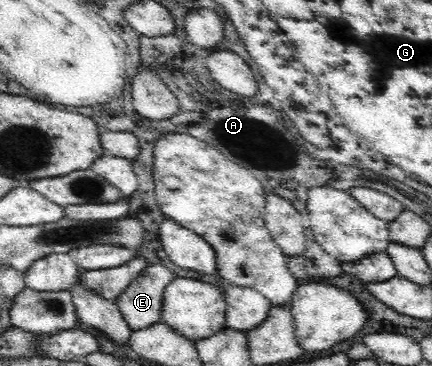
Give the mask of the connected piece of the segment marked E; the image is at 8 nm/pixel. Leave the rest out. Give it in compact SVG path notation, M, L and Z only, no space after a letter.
M152 262L116 298L117 307L131 331L161 322L163 295L175 272L161 262Z

